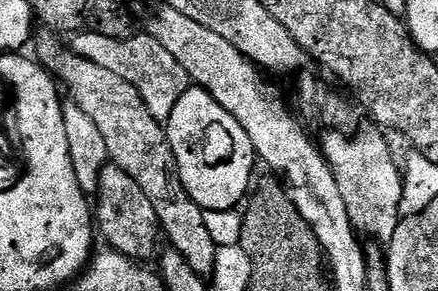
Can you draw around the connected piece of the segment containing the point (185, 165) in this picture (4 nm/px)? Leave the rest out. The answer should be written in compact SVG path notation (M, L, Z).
M187 88L164 127L182 185L203 210L237 209L247 199L252 188L250 171L256 165L254 147L248 134L244 134L244 126L240 126L216 98L209 96L203 88Z

